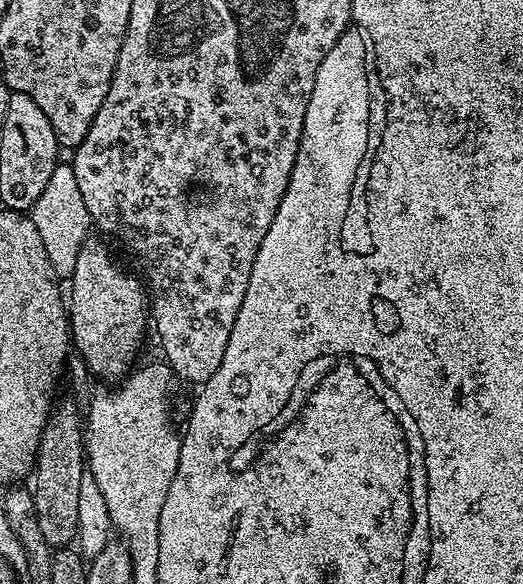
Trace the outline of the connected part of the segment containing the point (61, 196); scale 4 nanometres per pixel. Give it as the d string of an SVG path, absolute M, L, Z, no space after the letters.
M58 164L55 172L51 172L51 180L47 180L47 186L40 193L29 215L39 231L39 236L42 237L54 275L61 280L72 279L78 254L82 250L82 244L87 240L86 232L91 228L89 213L83 204L79 184L75 184L72 165Z

